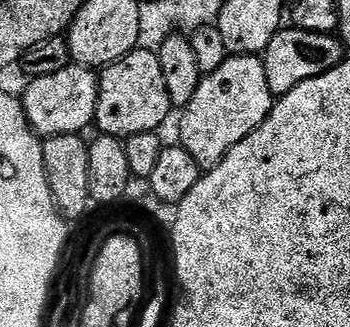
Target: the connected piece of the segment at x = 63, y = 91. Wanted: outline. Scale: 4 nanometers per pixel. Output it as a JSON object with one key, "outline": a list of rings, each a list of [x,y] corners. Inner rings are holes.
{"outline":[[[69,64],[58,72],[50,72],[50,76],[32,78],[29,83],[22,93],[24,115],[41,139],[67,134],[83,135],[84,129],[95,123],[100,91],[100,79],[95,69]]]}

